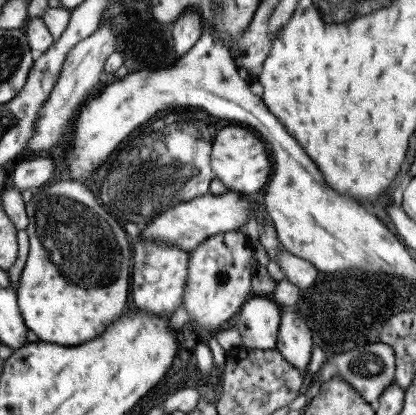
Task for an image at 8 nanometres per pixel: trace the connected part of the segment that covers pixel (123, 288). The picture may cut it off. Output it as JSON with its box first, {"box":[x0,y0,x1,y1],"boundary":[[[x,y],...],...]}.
{"box":[16,181,132,346],"boundary":[[[56,181],[53,184],[39,186],[33,189],[31,198],[24,205],[28,224],[24,229],[28,235],[28,252],[24,266],[19,276],[19,286],[16,291],[17,305],[23,318],[23,323],[28,331],[32,331],[41,342],[54,343],[62,346],[74,346],[91,338],[97,337],[111,322],[115,321],[129,304],[130,295],[130,269],[132,266],[132,248],[129,236],[125,233],[122,224],[115,223],[111,213],[107,211],[105,205],[99,205],[97,199],[91,195],[91,191],[75,181]]]}

